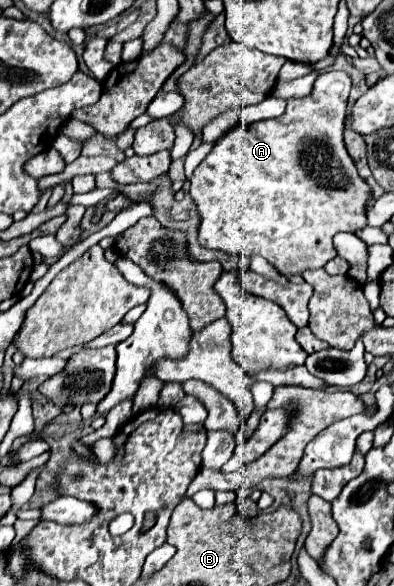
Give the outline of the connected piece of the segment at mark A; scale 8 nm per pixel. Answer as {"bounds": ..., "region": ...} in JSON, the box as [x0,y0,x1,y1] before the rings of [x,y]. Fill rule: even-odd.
{"bounds":[190,71,374,275],"region":[[[328,71],[322,73],[316,83],[314,89],[308,97],[302,99],[288,99],[288,107],[280,117],[274,119],[264,119],[264,121],[256,121],[252,125],[236,125],[234,129],[226,131],[216,145],[212,147],[212,151],[206,155],[206,159],[196,167],[192,179],[190,179],[190,195],[194,197],[196,205],[198,205],[198,213],[200,213],[200,243],[208,249],[220,249],[226,251],[230,255],[242,255],[246,259],[254,257],[254,255],[262,255],[264,259],[268,259],[274,267],[278,267],[282,273],[286,275],[302,275],[306,269],[320,269],[326,265],[328,259],[336,257],[336,251],[332,247],[332,237],[338,231],[360,231],[368,225],[366,219],[366,209],[372,203],[374,195],[370,185],[358,175],[358,169],[354,165],[354,159],[350,157],[346,143],[344,143],[344,121],[348,115],[348,93],[350,93],[350,75],[344,71]]]}

